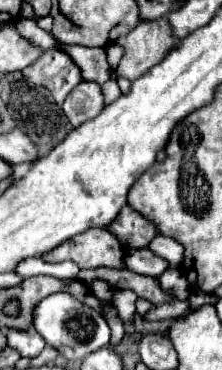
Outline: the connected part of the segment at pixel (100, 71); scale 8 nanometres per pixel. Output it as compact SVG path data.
M62 45L64 51L74 59L74 63L82 71L82 81L96 81L102 85L106 79L110 79L110 67L106 63L106 51L104 49L88 49L78 45Z

